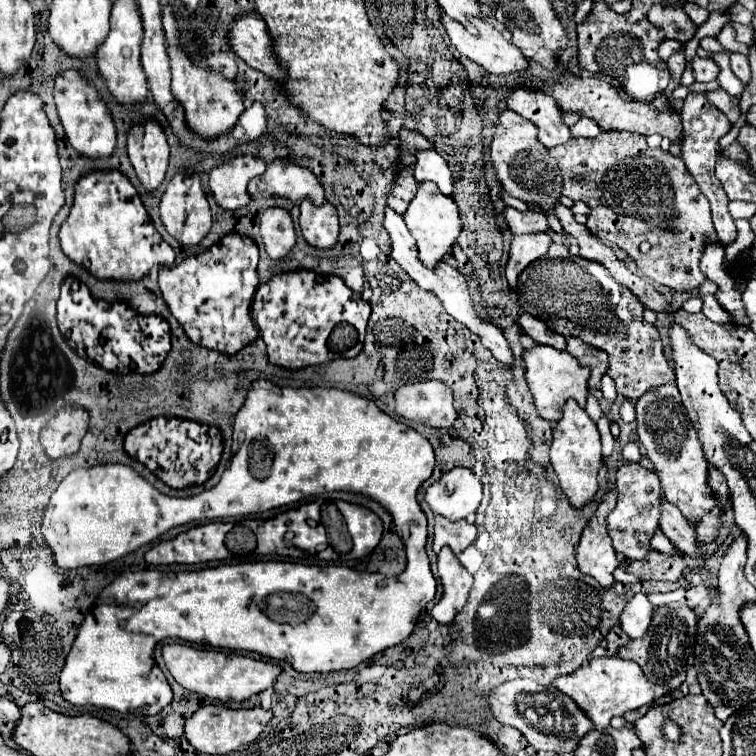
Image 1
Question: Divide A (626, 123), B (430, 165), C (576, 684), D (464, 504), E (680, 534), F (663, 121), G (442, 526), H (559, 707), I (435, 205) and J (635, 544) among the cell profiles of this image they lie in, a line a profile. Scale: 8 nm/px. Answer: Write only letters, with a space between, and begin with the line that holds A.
A F
B
C
D
E
G
H
I
J

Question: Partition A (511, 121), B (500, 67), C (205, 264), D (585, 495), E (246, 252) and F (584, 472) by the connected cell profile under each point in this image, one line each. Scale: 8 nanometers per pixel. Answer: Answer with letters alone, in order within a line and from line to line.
A
B
C E
D F

